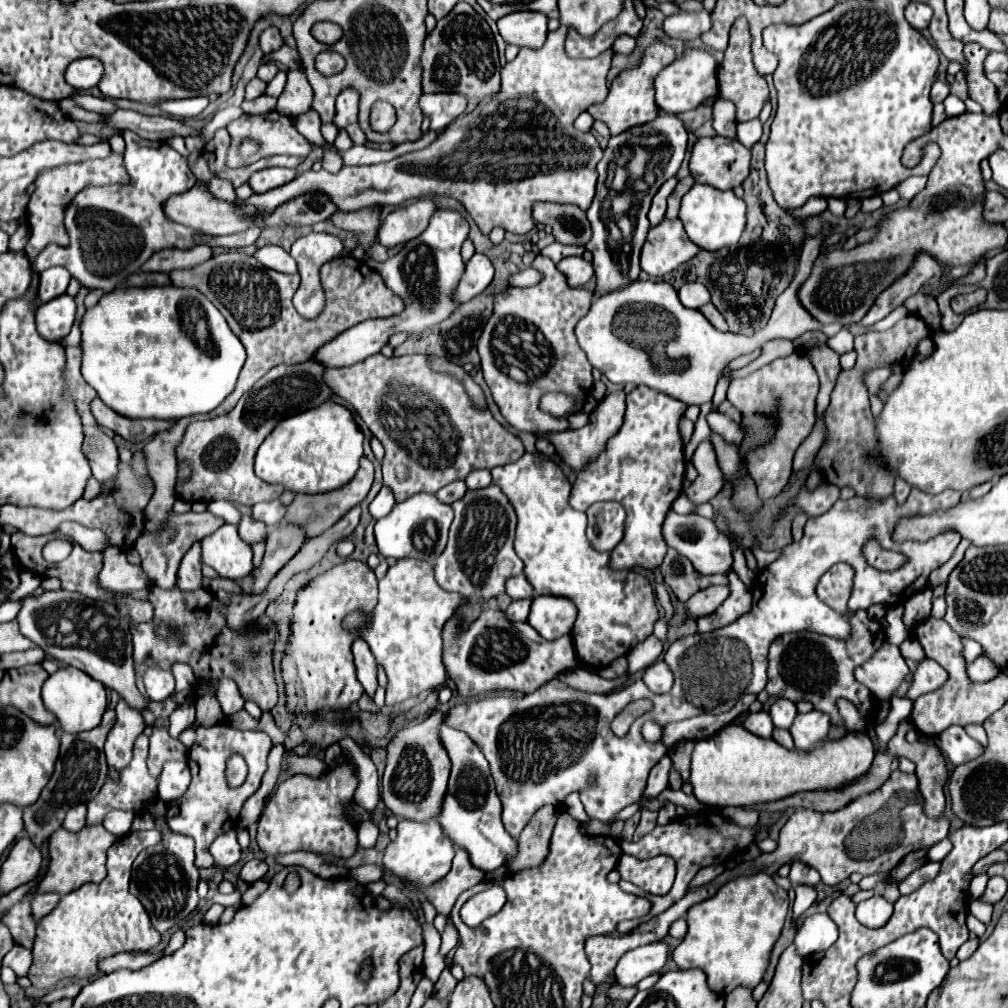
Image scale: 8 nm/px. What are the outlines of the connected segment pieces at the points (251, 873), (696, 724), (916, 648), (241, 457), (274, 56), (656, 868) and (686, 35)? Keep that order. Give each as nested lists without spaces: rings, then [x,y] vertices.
[[[252,859],[246,861],[239,872],[239,878],[246,883],[254,883],[258,879],[262,879],[268,871],[268,865],[264,860]]]
[[[742,695],[742,699],[736,703],[734,709],[730,709],[728,713],[722,715],[710,715],[710,713],[702,713],[696,715],[692,719],[684,719],[678,723],[670,723],[664,729],[664,745],[666,747],[674,747],[680,741],[698,741],[698,739],[706,739],[712,737],[714,733],[718,733],[722,727],[730,725],[740,713],[748,711],[750,703],[756,701],[756,695]]]
[[[914,637],[904,639],[904,643],[900,645],[900,653],[904,659],[914,659],[914,661],[924,659],[924,649],[920,649],[920,643]]]
[[[312,359],[300,365],[278,365],[266,373],[248,393],[244,393],[230,413],[210,421],[190,423],[184,441],[176,449],[176,455],[178,459],[188,459],[194,471],[192,477],[176,489],[178,497],[204,503],[226,499],[246,507],[252,507],[260,501],[278,499],[284,487],[268,485],[254,475],[254,453],[282,419],[328,401],[332,391],[322,381],[322,373],[324,367]]]
[[[284,44],[278,51],[271,53],[270,55],[264,55],[262,58],[262,63],[270,61],[278,61],[283,63],[288,67],[289,70],[294,70],[299,67],[300,57],[299,53],[295,48],[291,48]]]
[[[622,855],[616,871],[620,873],[620,879],[630,881],[652,895],[664,895],[672,887],[674,881],[674,861],[668,855],[652,857],[652,859],[636,859],[632,855]]]
[[[680,11],[678,15],[672,15],[664,21],[666,35],[676,37],[676,39],[684,39],[684,41],[698,39],[710,27],[712,27],[712,21],[710,21],[708,11],[698,11],[698,13]]]

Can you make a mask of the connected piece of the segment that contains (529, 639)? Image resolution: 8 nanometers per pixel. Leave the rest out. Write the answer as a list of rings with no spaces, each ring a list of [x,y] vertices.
[[[484,609],[476,621],[472,621],[472,625],[468,625],[464,631],[460,631],[462,625],[462,615],[452,617],[444,629],[442,629],[442,641],[444,641],[444,649],[442,649],[442,661],[446,667],[446,675],[454,681],[458,695],[470,699],[488,691],[520,691],[520,693],[532,693],[536,691],[540,685],[552,681],[556,675],[578,667],[578,657],[574,651],[574,645],[570,635],[546,641],[544,637],[540,637],[530,625],[526,623],[512,623],[504,617],[504,611],[492,611],[492,609]]]

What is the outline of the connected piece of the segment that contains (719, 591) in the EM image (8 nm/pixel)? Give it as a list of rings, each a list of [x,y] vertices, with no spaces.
[[[720,585],[720,587],[708,587],[696,595],[692,595],[684,607],[686,611],[690,613],[692,619],[698,619],[698,617],[704,617],[704,615],[710,615],[718,609],[718,605],[728,597],[728,587],[726,585]]]

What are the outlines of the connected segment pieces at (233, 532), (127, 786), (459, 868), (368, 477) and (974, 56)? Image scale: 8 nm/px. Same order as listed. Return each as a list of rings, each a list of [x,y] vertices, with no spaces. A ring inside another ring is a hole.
[[[224,523],[220,529],[216,529],[216,533],[204,537],[204,541],[202,541],[202,563],[216,569],[216,573],[220,577],[242,579],[242,577],[252,573],[252,549],[248,543],[244,543],[240,539],[236,525]]]
[[[142,733],[138,735],[136,743],[134,743],[134,757],[130,761],[130,765],[120,771],[118,779],[108,779],[106,785],[100,789],[100,793],[88,803],[88,825],[94,823],[102,823],[102,817],[112,811],[112,809],[124,809],[124,811],[142,811],[144,803],[152,797],[156,797],[156,785],[158,781],[148,773],[146,767],[146,757],[148,757],[148,737]]]
[[[458,849],[452,861],[452,869],[448,871],[448,877],[444,877],[444,881],[436,881],[436,885],[428,885],[428,889],[424,889],[424,897],[436,907],[438,913],[448,917],[460,893],[484,881],[484,877],[486,873],[476,869],[468,861],[468,853],[464,853],[464,849]]]
[[[364,455],[360,459],[360,469],[356,473],[356,477],[340,487],[340,489],[334,489],[334,491],[328,491],[328,493],[318,493],[318,495],[296,495],[294,503],[288,507],[288,513],[286,513],[286,521],[288,523],[294,523],[294,525],[304,525],[308,533],[324,533],[328,527],[332,527],[338,519],[342,519],[352,507],[360,505],[364,501],[364,497],[368,495],[370,491],[370,485],[372,485],[372,477],[374,477],[374,467],[372,467],[372,461]]]
[[[978,43],[964,45],[968,95],[970,95],[970,99],[974,99],[976,103],[982,105],[984,113],[992,115],[1000,109],[1000,101],[996,97],[996,87],[984,75],[984,57],[986,55],[988,55],[988,51]]]

